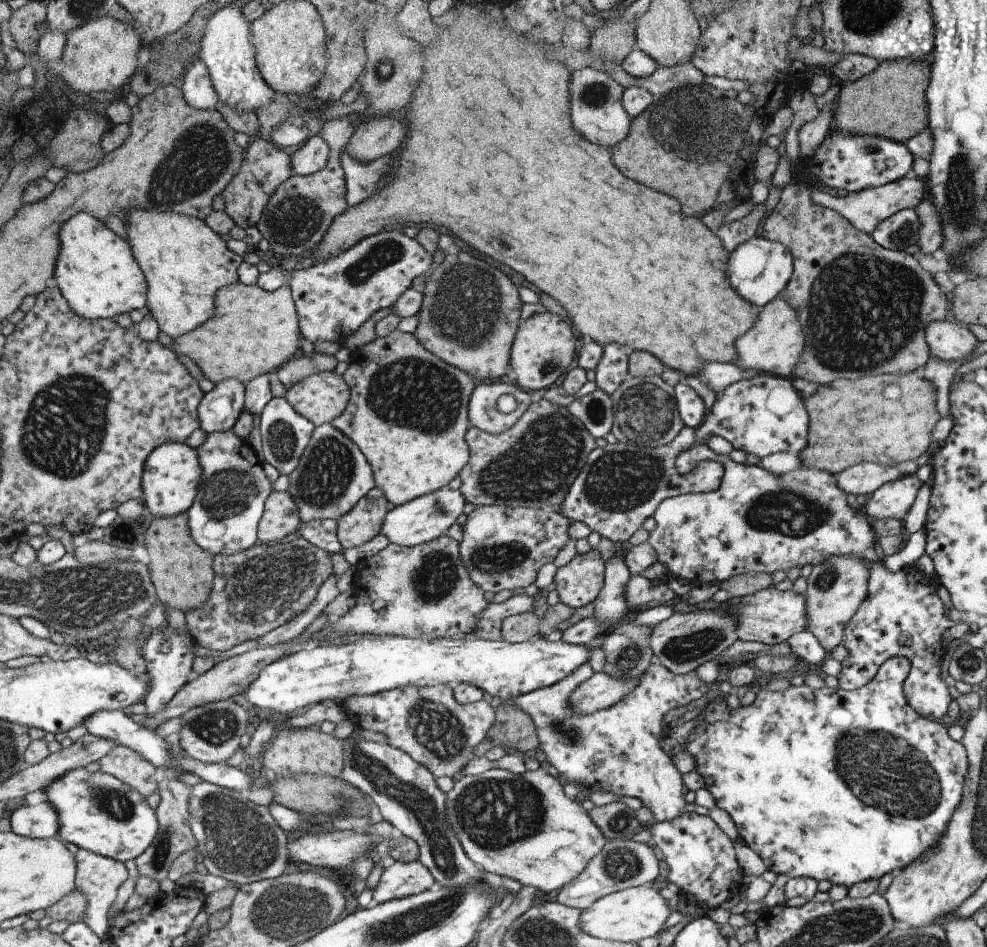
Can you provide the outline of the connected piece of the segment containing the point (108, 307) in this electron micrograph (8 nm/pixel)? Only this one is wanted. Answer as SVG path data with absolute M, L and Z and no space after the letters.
M81 211L61 225L58 236L60 253L53 283L60 286L68 303L77 314L99 322L101 319L113 319L113 316L121 312L129 313L147 308L149 288L144 270L137 262L130 244L117 232L113 232L105 222L98 219L96 215Z

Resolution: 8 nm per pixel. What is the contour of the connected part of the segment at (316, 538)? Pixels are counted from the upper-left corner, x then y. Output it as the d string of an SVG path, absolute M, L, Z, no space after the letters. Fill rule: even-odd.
M335 519L302 521L299 532L303 538L329 553L341 552L344 549L338 537L338 521Z

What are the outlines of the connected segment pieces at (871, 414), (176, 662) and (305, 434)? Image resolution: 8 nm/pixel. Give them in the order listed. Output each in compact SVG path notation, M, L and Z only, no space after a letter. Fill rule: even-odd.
M919 372L913 373L833 380L831 384L820 385L790 377L789 381L803 399L808 414L806 445L797 455L800 464L834 475L861 462L889 466L915 461L923 452L933 450L929 434L940 418L933 404L933 386L923 380ZM869 454L873 460L867 460Z
M165 623L162 629L156 630L147 637L142 652L150 675L150 691L144 702L147 708L144 714L145 719L164 711L183 686L193 680L196 645L199 644L192 636L187 624L186 627L174 628Z
M285 396L281 398L273 397L260 416L259 429L264 461L277 469L279 474L289 476L295 472L296 467L300 464L301 457L304 456L305 449L312 441L316 428L315 424L297 411Z

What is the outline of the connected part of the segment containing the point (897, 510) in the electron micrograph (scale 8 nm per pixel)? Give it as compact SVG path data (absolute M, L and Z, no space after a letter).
M915 474L900 476L884 482L867 497L861 510L869 520L903 519L921 486Z

